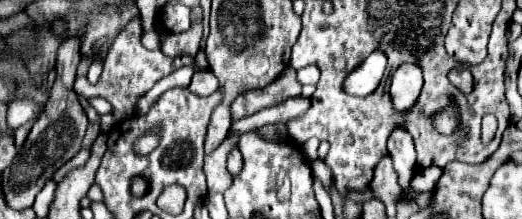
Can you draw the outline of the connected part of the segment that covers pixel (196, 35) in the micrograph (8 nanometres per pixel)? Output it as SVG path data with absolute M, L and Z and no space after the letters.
M199 20L191 22L191 28L183 34L163 33L161 34L161 52L165 56L195 56L199 52L199 42L201 42L203 26Z

